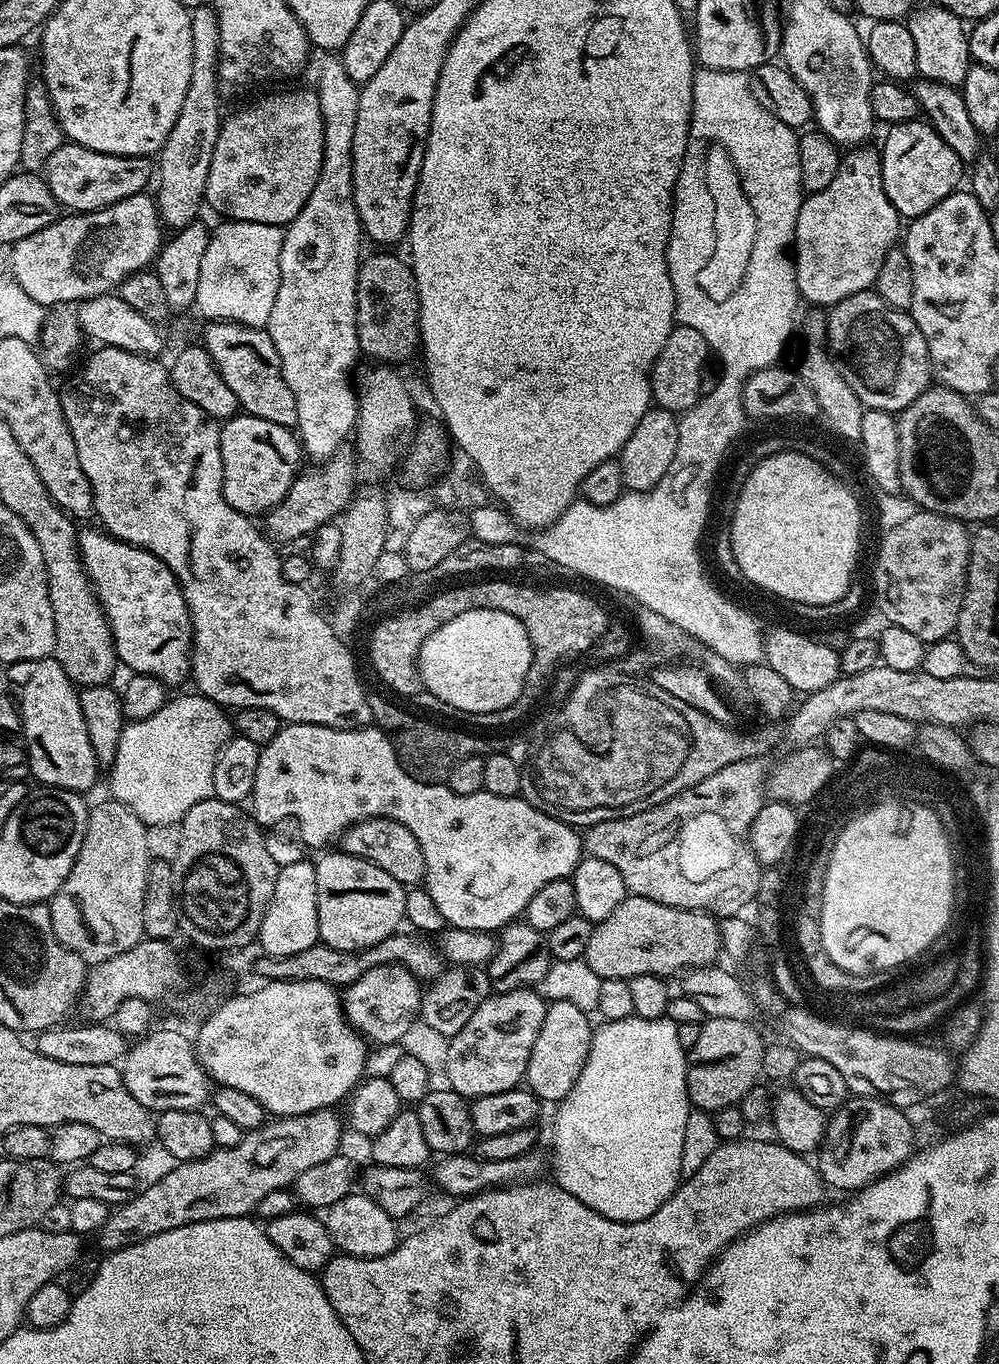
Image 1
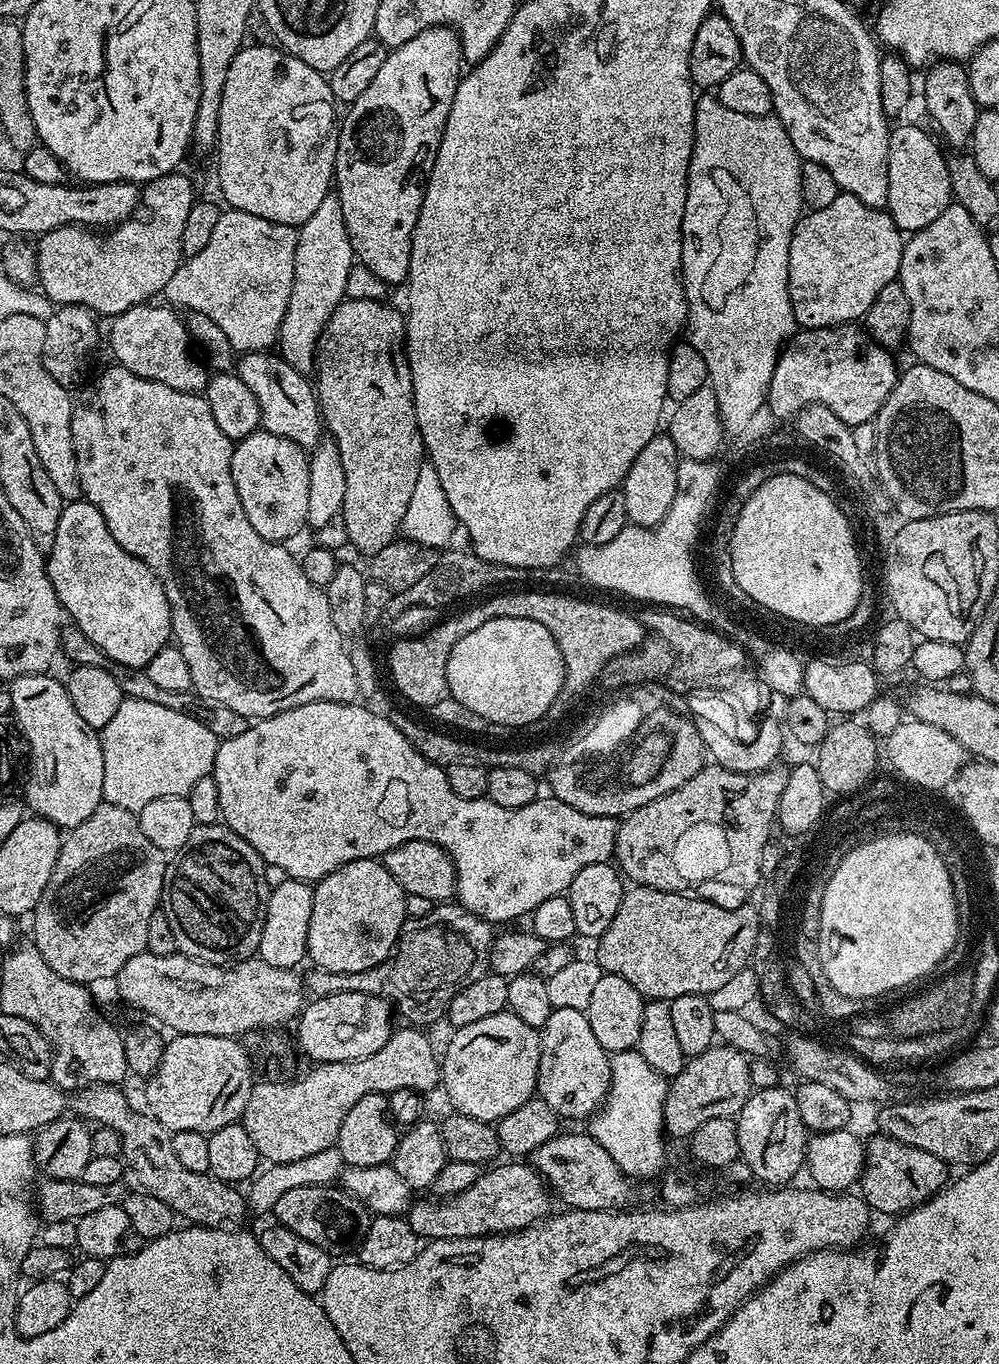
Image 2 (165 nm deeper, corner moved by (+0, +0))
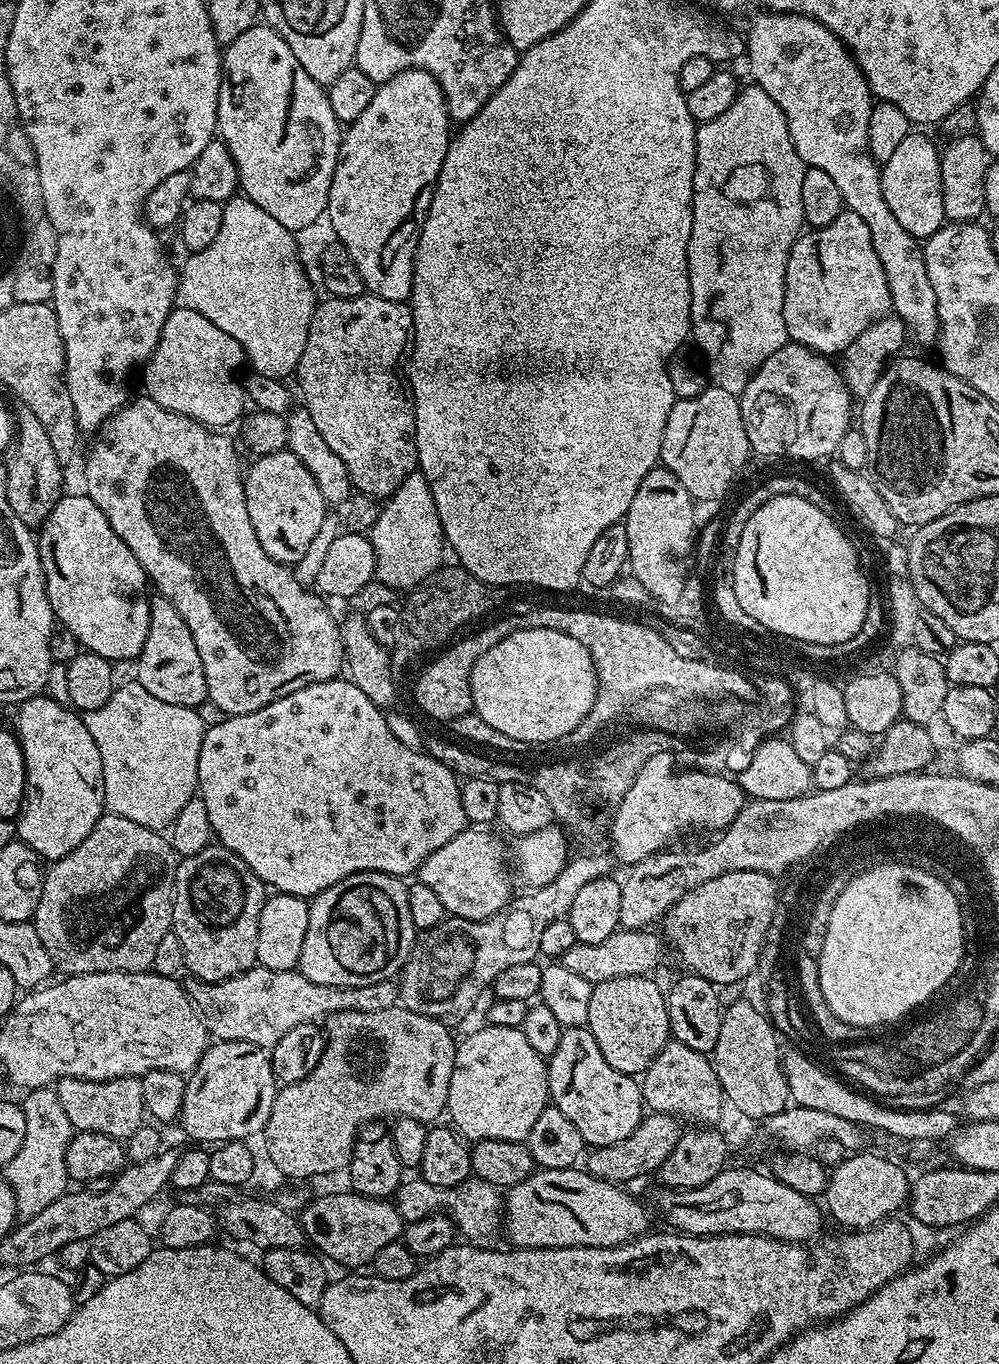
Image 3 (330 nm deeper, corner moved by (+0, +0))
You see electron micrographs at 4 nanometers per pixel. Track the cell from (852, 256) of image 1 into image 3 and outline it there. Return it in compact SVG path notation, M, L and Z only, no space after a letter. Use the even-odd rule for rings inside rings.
M840 212L830 226L805 231L796 239L786 262L782 302L789 341L821 354L843 354L866 326L889 315L891 306L882 262L878 262L870 230L858 214Z

